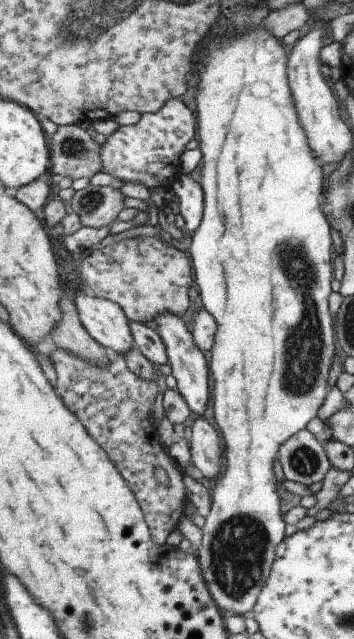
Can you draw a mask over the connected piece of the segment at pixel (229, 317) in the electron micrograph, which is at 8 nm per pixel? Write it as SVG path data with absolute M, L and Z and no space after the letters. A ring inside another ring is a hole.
M260 26L250 30L242 36L232 38L216 38L208 42L198 52L198 90L196 90L196 122L198 122L198 148L202 152L202 174L200 174L200 186L204 194L204 214L200 220L200 226L195 228L190 238L186 238L184 244L188 248L192 270L194 270L194 282L198 285L202 308L210 313L215 320L216 330L207 363L207 370L212 376L212 418L222 434L224 440L223 470L218 478L214 480L214 488L211 490L210 510L205 517L201 527L202 537L199 547L196 550L196 558L204 579L206 588L211 594L213 601L221 613L223 610L232 610L235 615L249 616L256 597L263 587L263 582L268 576L276 545L285 537L283 518L280 516L280 502L278 495L274 492L274 472L272 471L272 460L277 458L278 446L288 436L305 428L308 420L316 416L318 407L322 404L327 389L327 380L331 361L337 353L335 344L334 324L327 305L329 297L330 281L333 279L334 257L331 251L330 228L321 207L321 166L313 157L311 150L306 146L304 132L300 130L298 118L294 114L294 108L290 104L290 94L286 86L286 58L276 42L268 32L264 32Z

